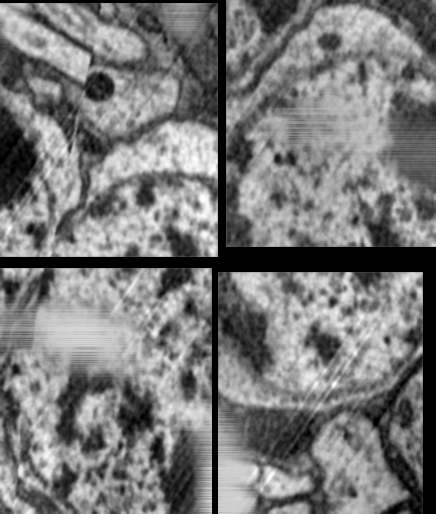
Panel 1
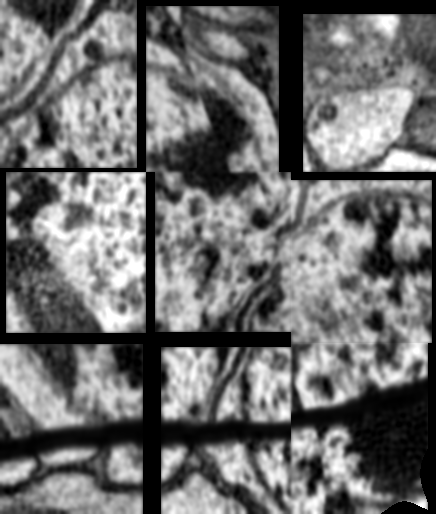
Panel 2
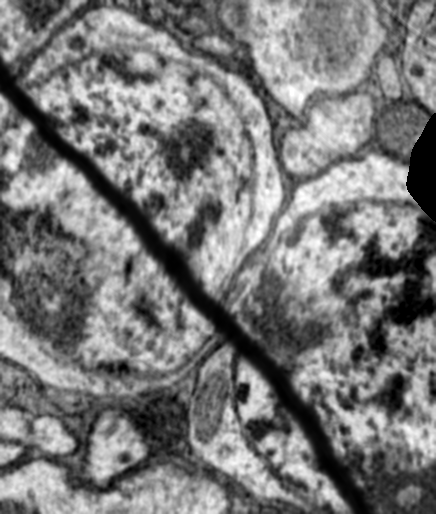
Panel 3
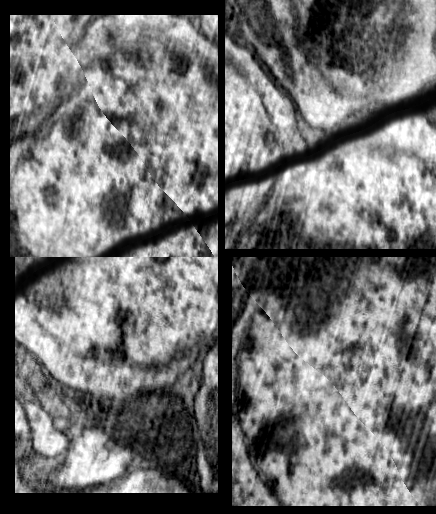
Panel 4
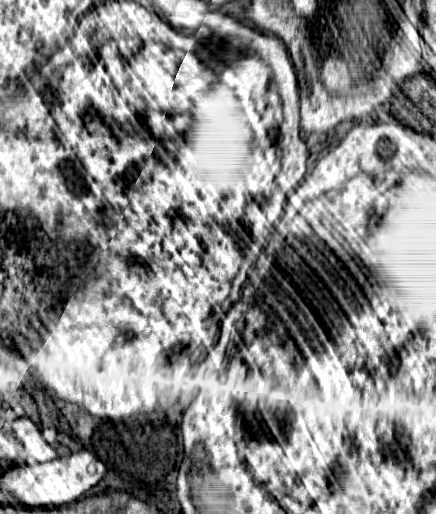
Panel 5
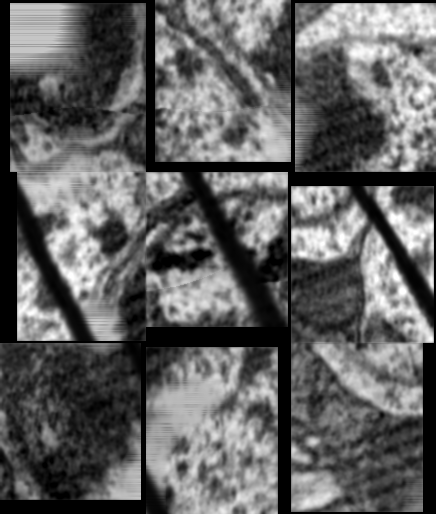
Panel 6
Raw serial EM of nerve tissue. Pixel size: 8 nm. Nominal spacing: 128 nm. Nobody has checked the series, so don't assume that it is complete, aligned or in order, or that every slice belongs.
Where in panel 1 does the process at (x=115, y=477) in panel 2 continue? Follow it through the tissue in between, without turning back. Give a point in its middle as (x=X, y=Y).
(x=360, y=484)

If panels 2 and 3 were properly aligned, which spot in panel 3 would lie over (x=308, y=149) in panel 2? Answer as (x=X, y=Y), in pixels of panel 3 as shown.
(x=273, y=149)

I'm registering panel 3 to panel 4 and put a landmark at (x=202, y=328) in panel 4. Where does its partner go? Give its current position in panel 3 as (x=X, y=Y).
(x=205, y=342)

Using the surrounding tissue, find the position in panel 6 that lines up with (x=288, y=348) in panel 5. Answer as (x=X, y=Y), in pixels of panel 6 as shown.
(x=429, y=205)

